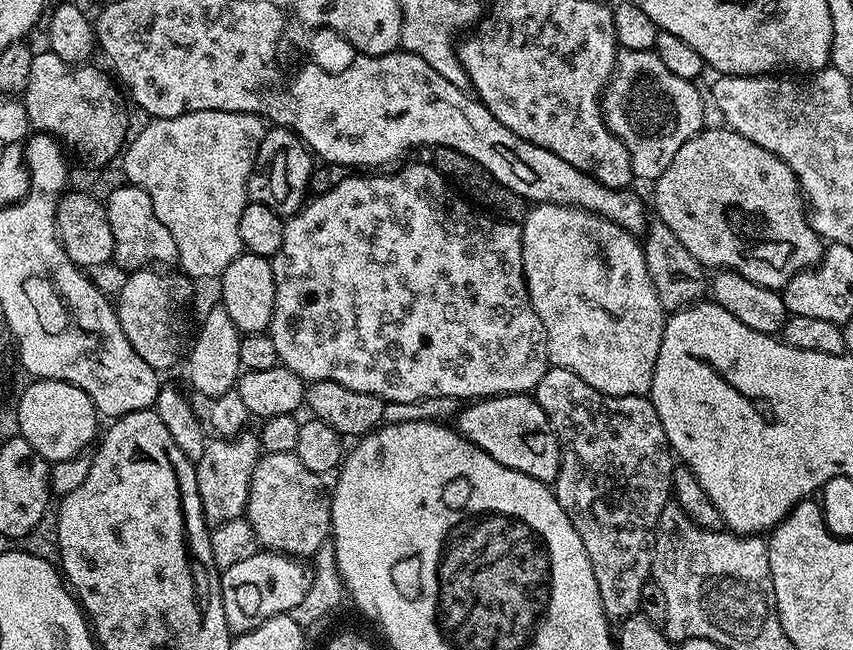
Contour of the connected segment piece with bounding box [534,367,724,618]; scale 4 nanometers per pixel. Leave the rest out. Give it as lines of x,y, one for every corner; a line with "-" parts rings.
549,367
534,390
534,399
548,415
552,433
560,443
560,469
554,481
558,506
566,510
566,518
578,530
582,546
586,546
586,558
594,570
594,582
598,582
598,594
602,594
604,612
610,618
635,616
640,610
642,586
652,575
652,543
656,541
656,527
662,510
671,499
699,528
724,528
722,514
702,490
702,482
694,478
687,466
679,466
672,472
673,453
662,430
658,410
654,410
648,396
611,396
594,390
590,382
582,382
578,374
565,368

